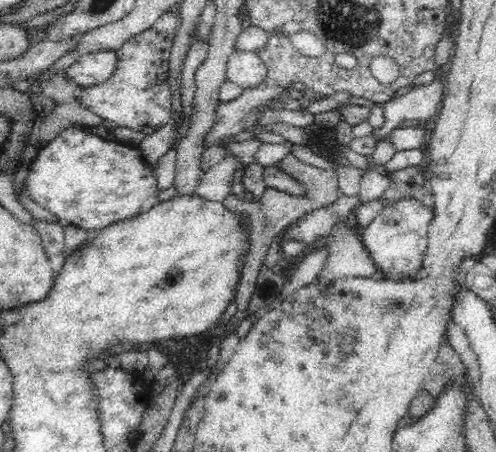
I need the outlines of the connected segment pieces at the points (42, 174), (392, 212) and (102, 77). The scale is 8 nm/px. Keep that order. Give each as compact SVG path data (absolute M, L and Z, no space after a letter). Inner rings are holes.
M67 128L35 156L29 164L25 190L58 220L97 232L143 212L158 193L157 180L137 146L103 139L82 128Z
M412 196L398 202L387 203L374 220L363 229L360 236L372 262L377 266L380 277L403 280L412 278L420 270L422 256L426 254L428 237L426 226L432 218L432 209Z
M94 52L82 56L65 72L65 78L74 82L78 89L86 89L106 81L116 66L115 52Z

